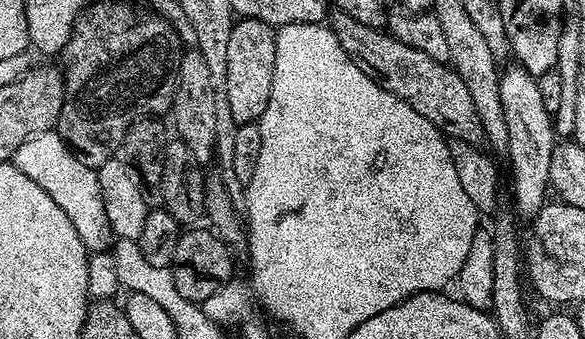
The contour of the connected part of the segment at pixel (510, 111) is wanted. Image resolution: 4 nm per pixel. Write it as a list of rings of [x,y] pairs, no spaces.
[[[519,65],[504,67],[500,72],[502,113],[506,117],[506,130],[510,145],[506,162],[512,166],[512,199],[517,216],[535,217],[543,209],[550,195],[550,153],[555,149],[558,136],[554,115],[542,102],[542,89],[536,84],[537,76]]]

